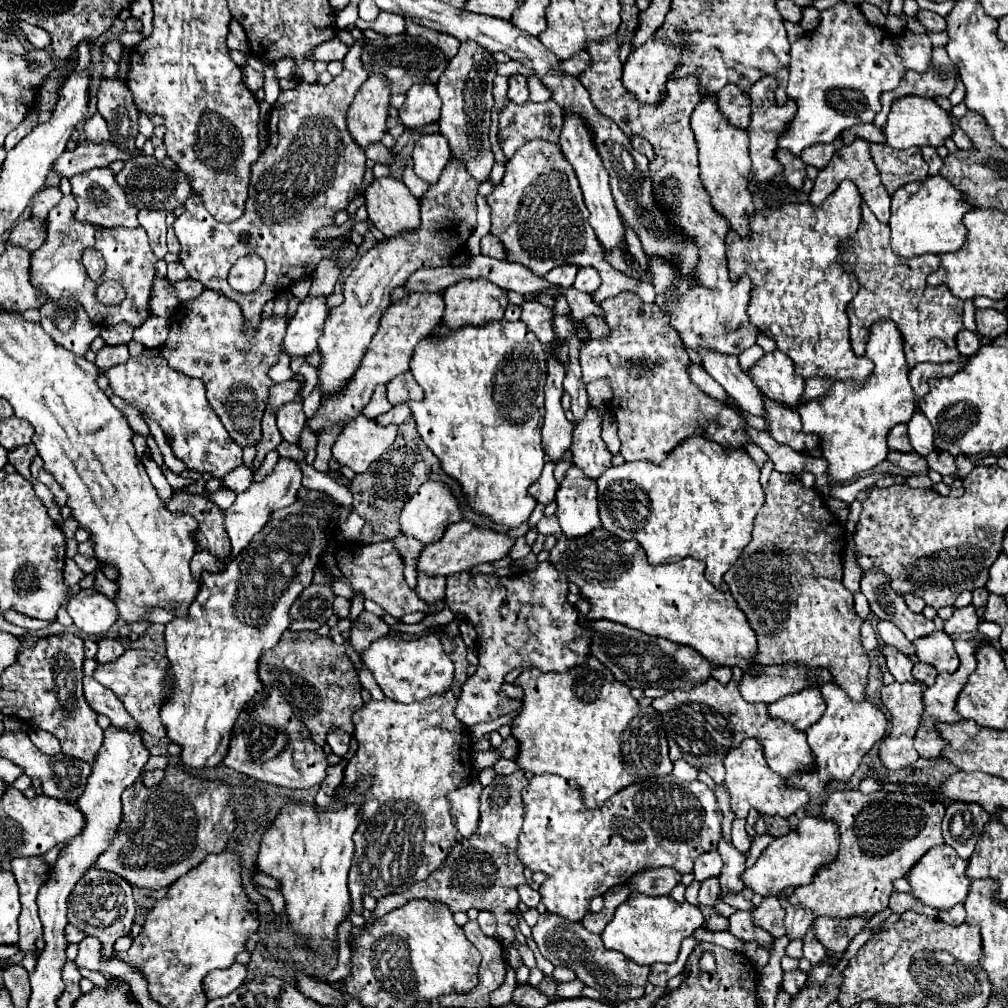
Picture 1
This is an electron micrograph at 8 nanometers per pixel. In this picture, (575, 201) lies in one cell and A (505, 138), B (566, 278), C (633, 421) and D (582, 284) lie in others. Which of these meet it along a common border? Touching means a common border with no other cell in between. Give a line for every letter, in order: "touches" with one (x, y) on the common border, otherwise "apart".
A: touches (530, 141)
B: touches (559, 266)
C: touches (624, 291)
D: touches (600, 280)

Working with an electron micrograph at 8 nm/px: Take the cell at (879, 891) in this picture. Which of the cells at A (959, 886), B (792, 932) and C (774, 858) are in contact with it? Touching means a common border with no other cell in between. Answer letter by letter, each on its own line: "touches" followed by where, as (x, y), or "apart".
A: touches (921, 857)
B: touches (801, 906)
C: touches (837, 850)

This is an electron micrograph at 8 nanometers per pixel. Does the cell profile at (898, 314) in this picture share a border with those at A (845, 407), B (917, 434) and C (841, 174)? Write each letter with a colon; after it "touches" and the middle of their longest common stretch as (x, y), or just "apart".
A: touches (900, 338)
B: apart
C: touches (873, 213)

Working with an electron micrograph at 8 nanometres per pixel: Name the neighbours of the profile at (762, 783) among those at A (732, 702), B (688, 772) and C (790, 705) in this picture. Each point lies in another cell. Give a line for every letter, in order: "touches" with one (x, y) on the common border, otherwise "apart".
A: touches (763, 755)
B: apart
C: apart

